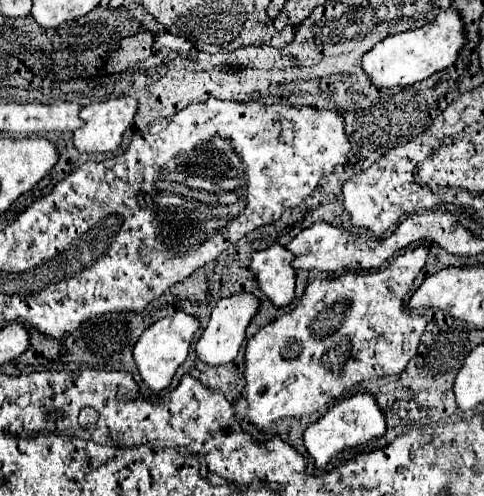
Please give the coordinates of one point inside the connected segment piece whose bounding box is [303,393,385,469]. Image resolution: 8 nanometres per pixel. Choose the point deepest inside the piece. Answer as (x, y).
(354, 422)

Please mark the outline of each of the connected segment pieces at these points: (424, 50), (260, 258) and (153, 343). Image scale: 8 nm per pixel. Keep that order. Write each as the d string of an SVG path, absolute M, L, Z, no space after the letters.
M447 9L447 11L441 11L433 23L429 23L421 29L397 33L397 35L391 35L391 37L385 37L383 41L379 41L371 51L367 51L363 55L361 69L365 71L365 75L369 77L369 81L375 87L413 85L413 83L419 83L419 81L431 77L433 73L445 69L445 67L453 65L453 59L459 53L459 47L463 47L463 43L465 43L463 21L457 15L457 11Z
M273 245L273 247L265 249L265 251L253 253L251 269L255 273L255 281L257 281L259 289L261 289L261 293L267 295L269 301L275 307L285 307L285 305L289 305L295 299L295 269L291 267L293 257L295 255L291 255L291 251L287 251L281 245Z
M179 311L179 313L171 315L171 317L159 319L157 323L153 323L151 327L147 327L143 331L143 335L139 337L139 341L133 347L133 359L135 359L135 365L139 369L139 375L141 375L143 383L151 391L159 393L161 389L169 387L177 367L187 359L191 339L193 339L197 329L199 329L199 321L195 317Z

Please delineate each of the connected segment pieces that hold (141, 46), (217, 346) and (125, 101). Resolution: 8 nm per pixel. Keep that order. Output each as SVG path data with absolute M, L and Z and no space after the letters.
M139 31L131 37L125 37L119 43L117 51L107 57L107 61L103 65L103 73L121 73L121 71L145 61L147 57L153 55L151 45L153 45L153 35L149 31Z
M237 293L237 295L231 295L227 299L221 299L213 307L209 325L207 325L207 329L203 331L201 339L195 345L199 361L205 363L205 365L209 365L209 367L219 367L219 365L231 363L237 357L239 349L241 349L241 343L245 339L245 329L247 329L249 321L253 319L257 307L259 307L259 301L251 293Z
M119 97L85 105L79 113L85 125L73 133L75 149L81 153L117 151L125 129L133 121L135 111L137 101L133 97Z

